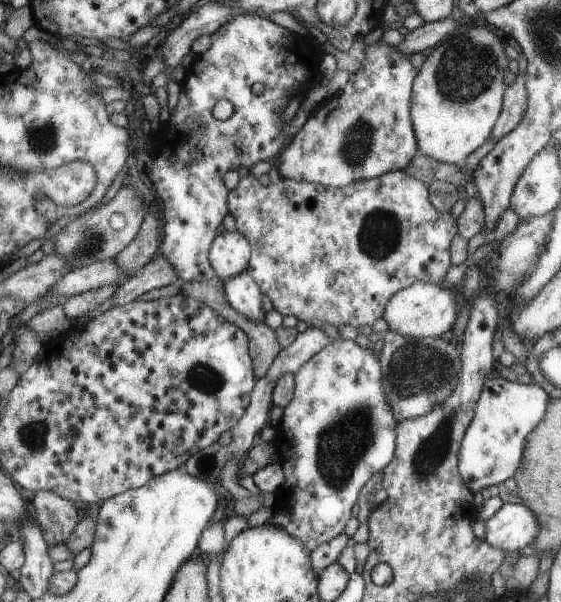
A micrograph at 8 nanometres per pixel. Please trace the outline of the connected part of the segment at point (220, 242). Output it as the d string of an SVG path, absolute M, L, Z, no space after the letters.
M235 229L222 231L211 242L210 265L221 280L245 270L249 257L249 241Z

